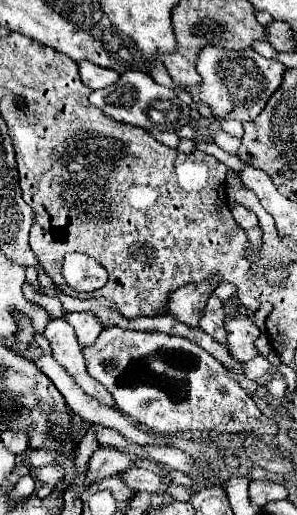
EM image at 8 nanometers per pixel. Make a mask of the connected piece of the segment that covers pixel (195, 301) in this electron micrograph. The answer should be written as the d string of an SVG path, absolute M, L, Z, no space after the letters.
M196 283L180 287L170 295L166 313L174 315L180 323L186 323L188 327L198 327L198 321L202 317L202 311L206 307L206 299L214 293L218 283Z

